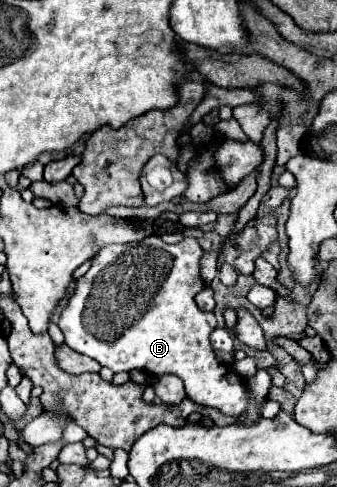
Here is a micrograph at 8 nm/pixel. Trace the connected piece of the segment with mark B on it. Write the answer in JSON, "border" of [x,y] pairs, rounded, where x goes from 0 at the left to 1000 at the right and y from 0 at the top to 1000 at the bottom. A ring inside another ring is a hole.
{"border":[[[442,483],[407,499],[318,503],[282,528],[270,552],[228,573],[217,610],[181,643],[175,676],[193,688],[193,708],[228,725],[252,725],[323,754],[335,766],[359,762],[436,762],[448,770],[525,770],[549,786],[555,815],[591,832],[638,836],[668,852],[709,856],[733,844],[739,811],[721,778],[703,762],[668,745],[650,745],[626,708],[626,684],[644,671],[638,647],[608,643],[579,626],[579,606],[596,602],[614,581],[596,565],[602,511],[585,491],[549,487],[537,499],[496,503],[466,483]]]}

